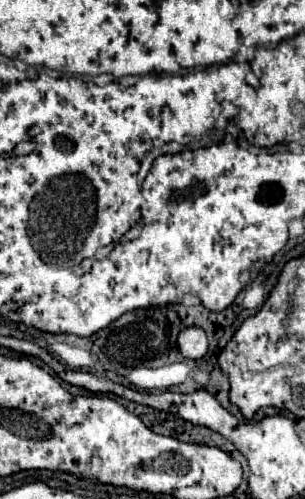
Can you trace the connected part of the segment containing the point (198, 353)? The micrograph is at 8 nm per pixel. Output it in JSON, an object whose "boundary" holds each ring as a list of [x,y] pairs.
{"boundary":[[[196,326],[182,330],[177,338],[181,354],[188,359],[198,360],[204,357],[209,348],[209,341],[205,331]]]}

